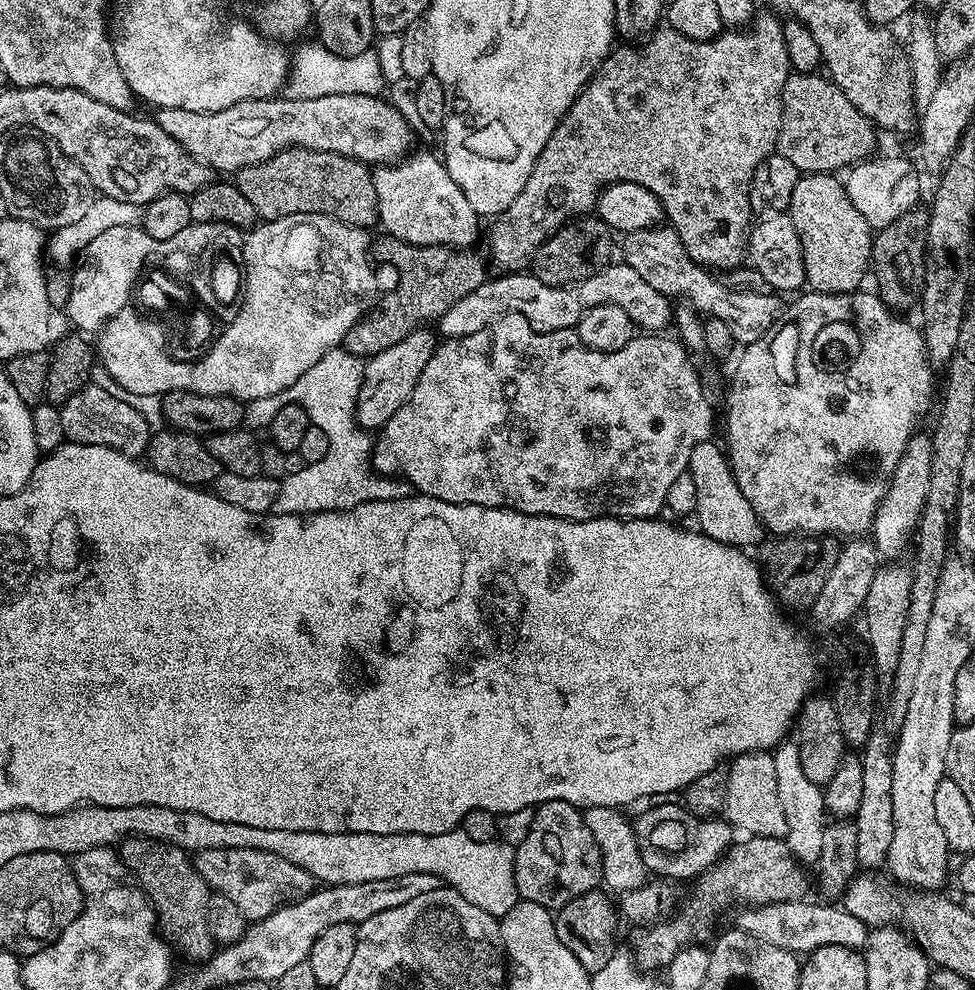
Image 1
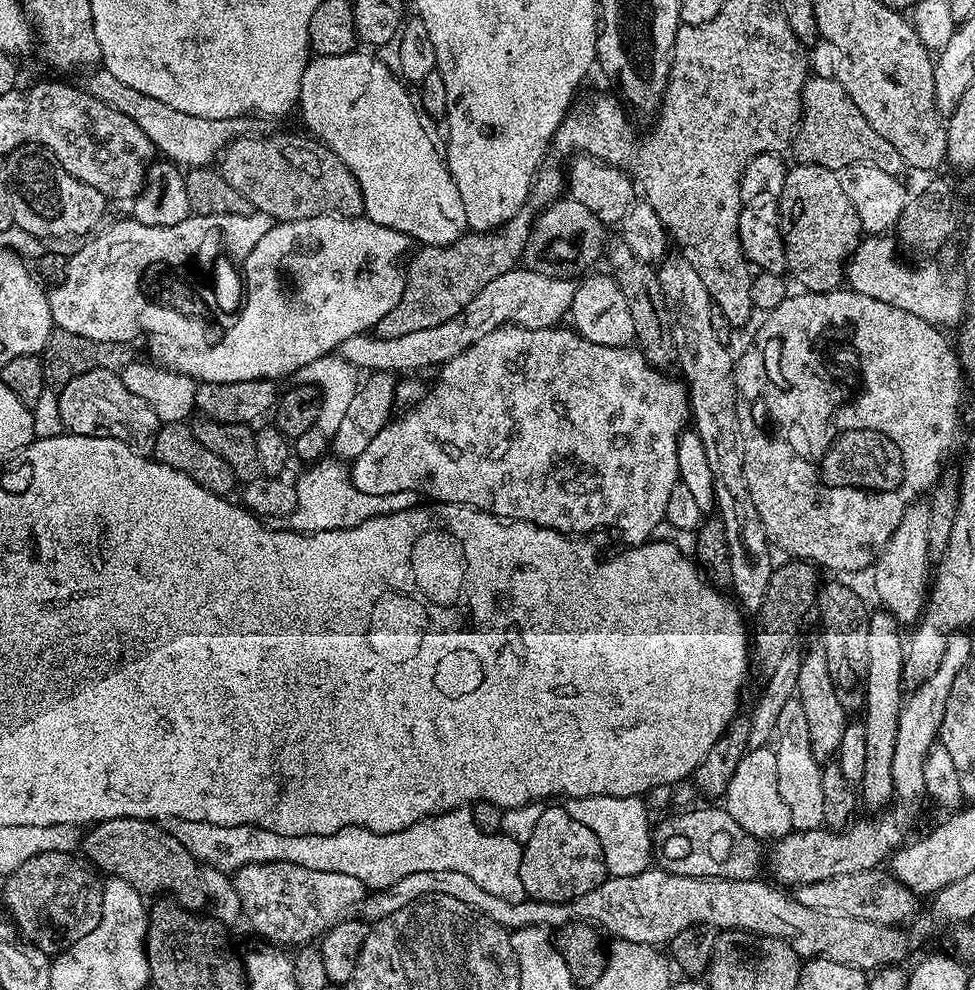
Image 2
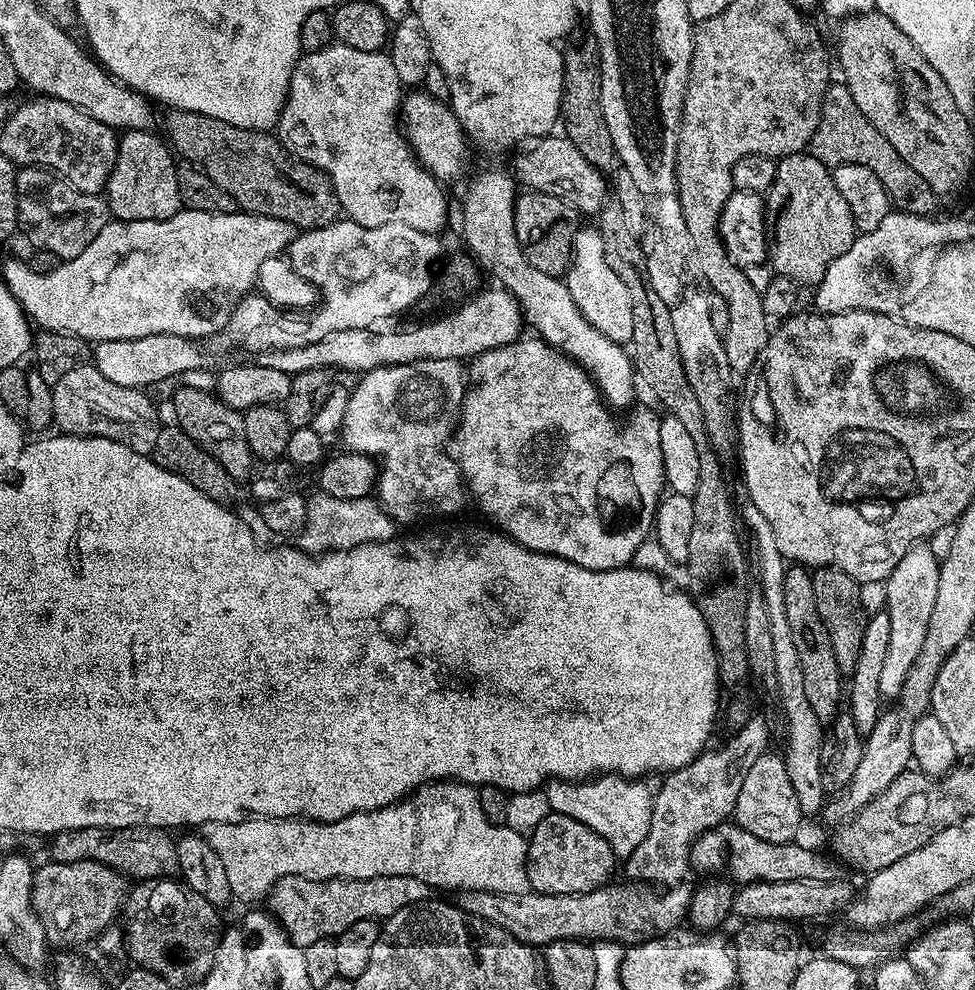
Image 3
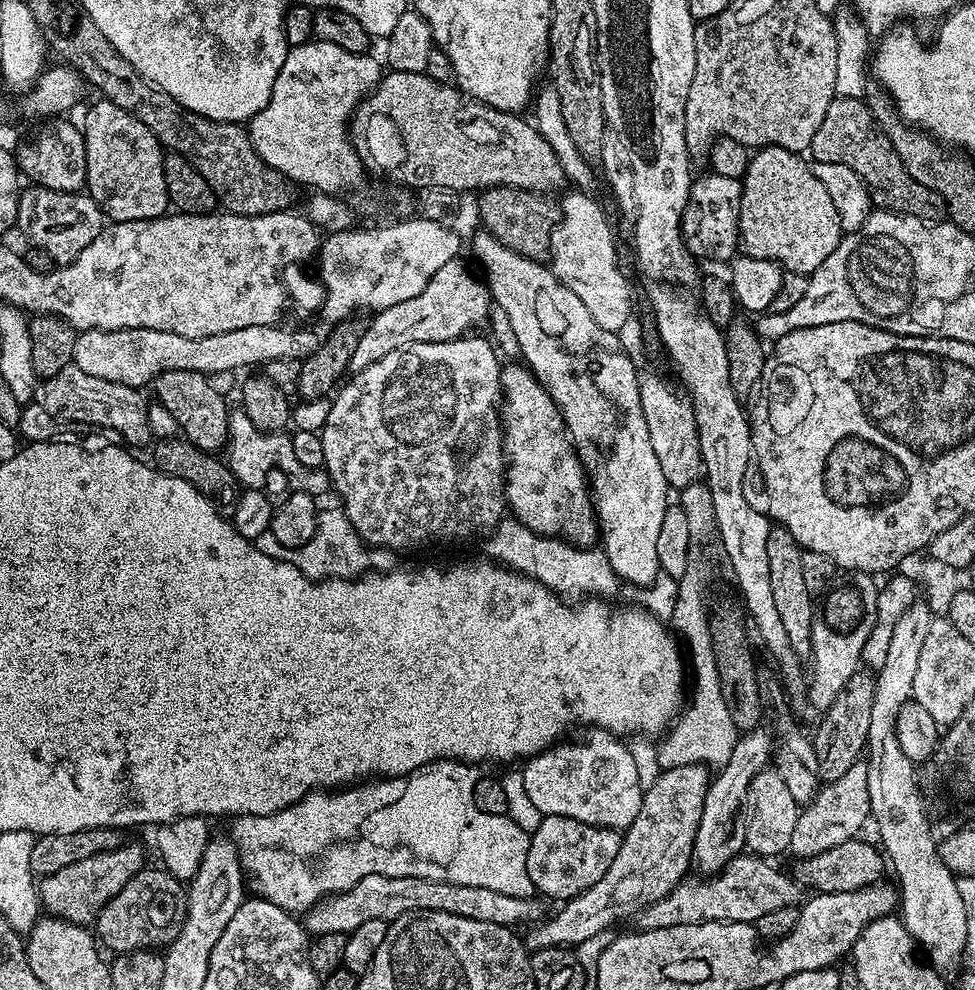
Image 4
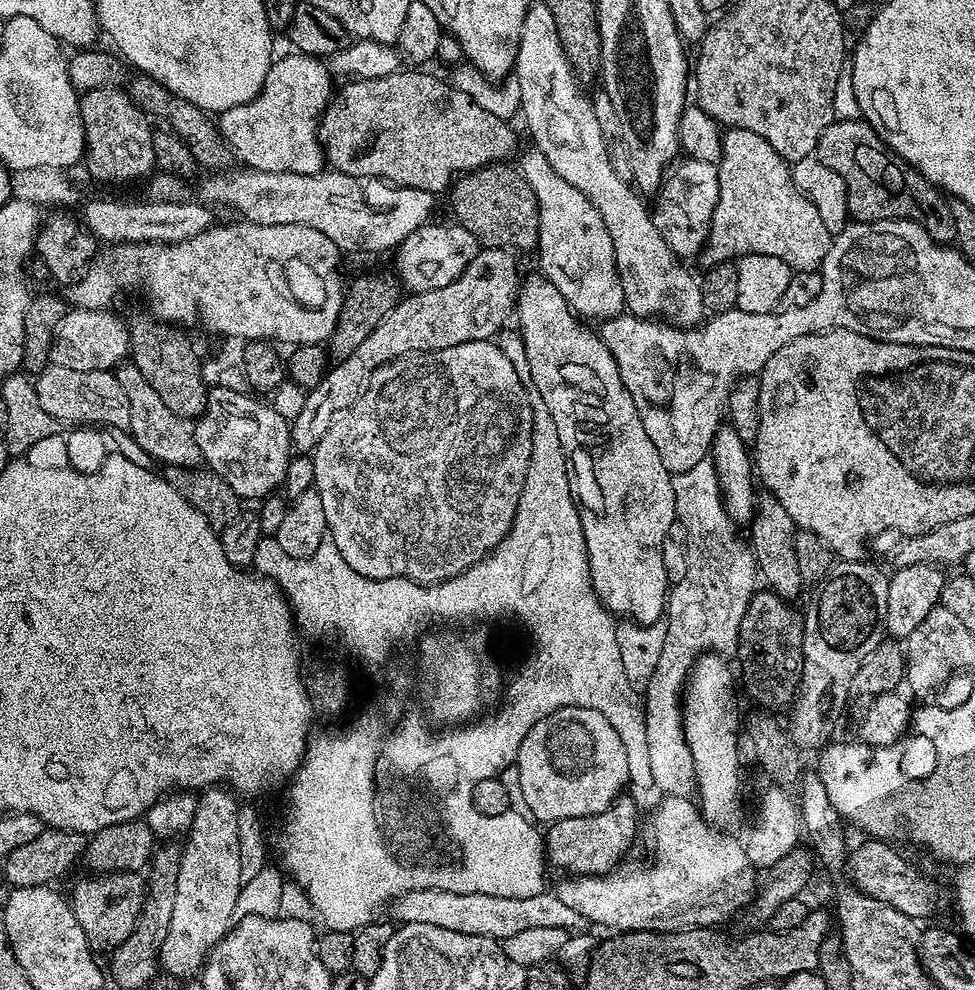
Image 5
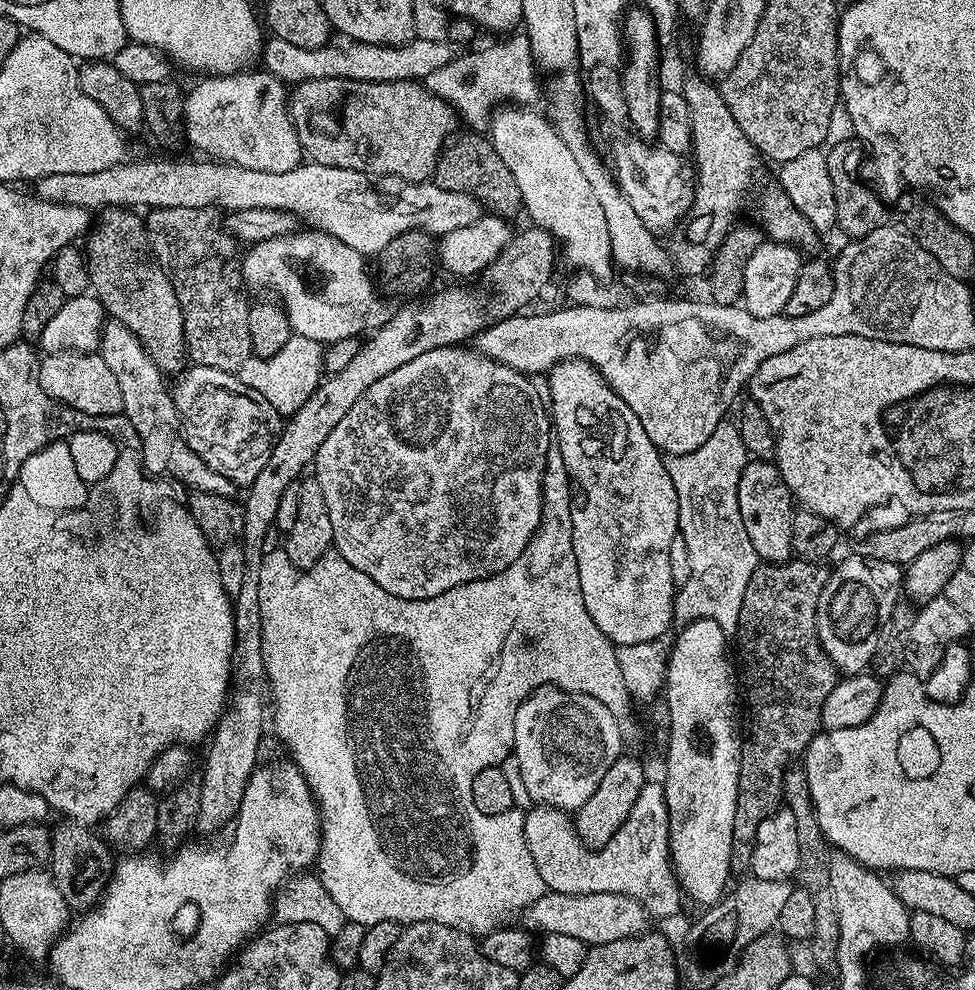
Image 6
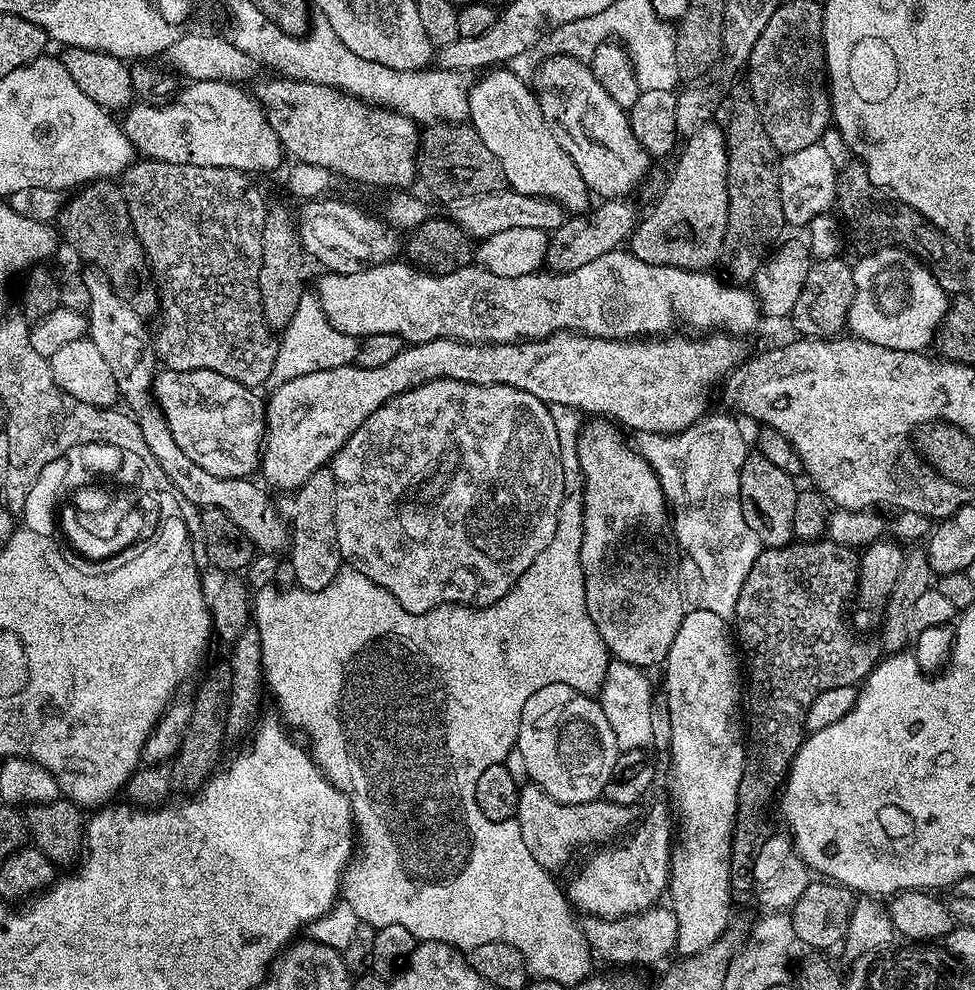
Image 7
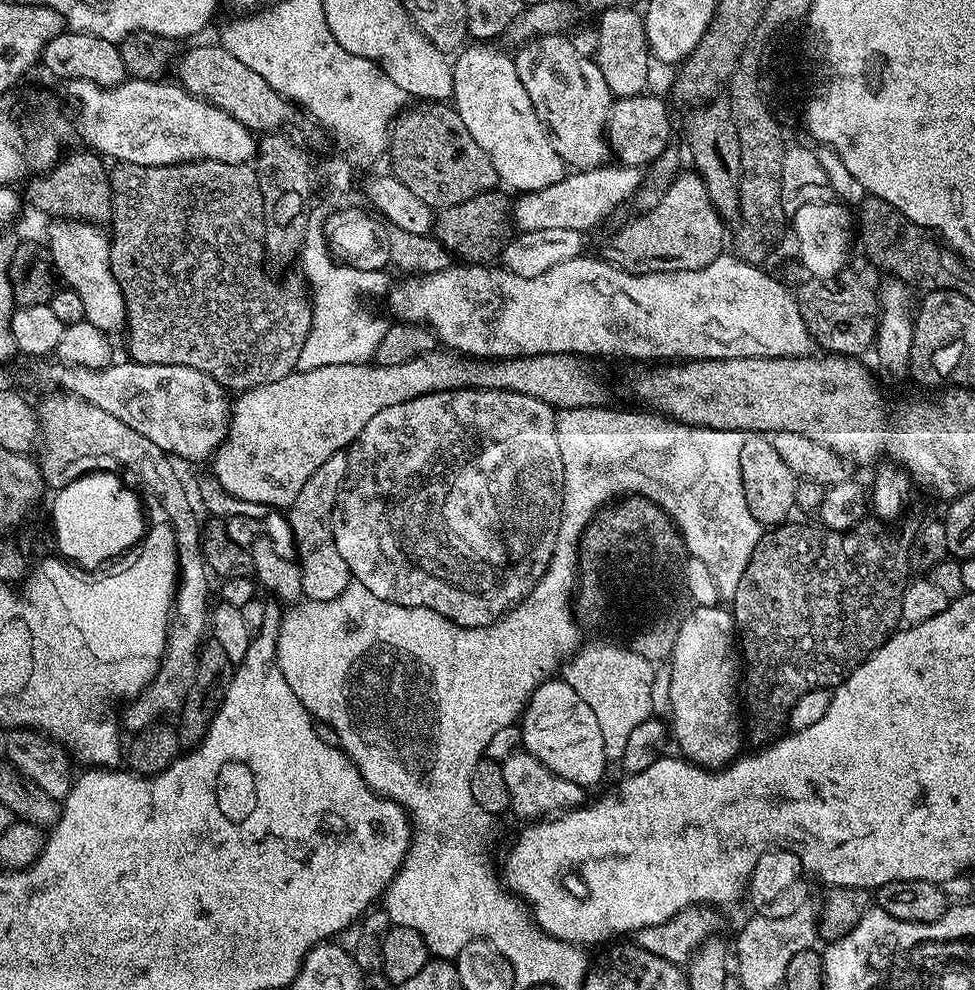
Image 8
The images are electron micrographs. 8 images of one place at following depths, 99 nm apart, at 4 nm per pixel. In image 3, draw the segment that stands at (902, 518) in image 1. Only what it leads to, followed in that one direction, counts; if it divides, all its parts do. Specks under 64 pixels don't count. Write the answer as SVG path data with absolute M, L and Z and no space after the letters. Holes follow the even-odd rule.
M927 543L913 544L912 549L902 554L902 562L894 566L884 588L886 611L890 620L889 650L886 652L885 665L879 675L879 692L889 700L899 697L905 676L910 666L922 654L922 642L926 642L926 630L930 626L930 613L934 610L934 598L938 598L938 574L940 561L928 548Z

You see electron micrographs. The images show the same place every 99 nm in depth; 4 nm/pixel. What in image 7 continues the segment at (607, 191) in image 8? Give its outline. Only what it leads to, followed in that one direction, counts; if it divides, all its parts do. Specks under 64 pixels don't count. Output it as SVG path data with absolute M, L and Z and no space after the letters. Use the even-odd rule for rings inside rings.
M505 186L499 192L482 194L481 196L460 196L447 205L447 215L456 225L477 241L484 240L490 234L498 234L501 230L530 226L534 230L551 233L561 228L566 219L564 207L547 196L531 196L521 192L513 192Z

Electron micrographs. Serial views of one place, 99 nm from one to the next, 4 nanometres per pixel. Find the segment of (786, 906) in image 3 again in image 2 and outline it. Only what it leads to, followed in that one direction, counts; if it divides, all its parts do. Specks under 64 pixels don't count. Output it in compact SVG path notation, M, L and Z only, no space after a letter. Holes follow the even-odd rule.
M883 867L862 870L858 874L842 874L842 878L826 878L826 882L810 882L795 889L794 898L810 910L862 918L879 924L903 925L916 912L918 897Z

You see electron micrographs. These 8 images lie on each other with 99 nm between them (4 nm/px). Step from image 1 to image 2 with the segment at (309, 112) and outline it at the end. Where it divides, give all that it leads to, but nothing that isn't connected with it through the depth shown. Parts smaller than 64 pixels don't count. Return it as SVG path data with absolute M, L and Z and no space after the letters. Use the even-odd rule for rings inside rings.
M96 71L91 73L93 76L86 83L86 90L94 98L114 106L118 114L126 114L126 118L130 118L130 122L134 122L134 126L138 126L146 138L150 138L157 153L177 166L189 169L215 165L220 153L235 137L249 135L250 120L247 116L240 116L237 120L211 120L198 118L194 114L182 114L182 110L174 110L174 106L166 106L166 102L158 102L158 98L150 98L150 94L142 94L139 90L126 86L126 82L114 78L114 74Z

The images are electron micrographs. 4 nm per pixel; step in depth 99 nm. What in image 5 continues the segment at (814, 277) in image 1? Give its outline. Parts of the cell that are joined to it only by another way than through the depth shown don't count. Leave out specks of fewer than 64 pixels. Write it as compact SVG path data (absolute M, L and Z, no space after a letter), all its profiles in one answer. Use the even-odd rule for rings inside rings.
M728 128L722 136L722 154L718 165L718 202L708 227L708 239L704 241L698 257L701 269L732 262L741 256L770 255L781 259L796 272L810 272L823 264L833 239L834 233L826 230L818 210L814 210L814 202L810 202L794 186L789 161L776 153L771 139L754 134L754 130Z

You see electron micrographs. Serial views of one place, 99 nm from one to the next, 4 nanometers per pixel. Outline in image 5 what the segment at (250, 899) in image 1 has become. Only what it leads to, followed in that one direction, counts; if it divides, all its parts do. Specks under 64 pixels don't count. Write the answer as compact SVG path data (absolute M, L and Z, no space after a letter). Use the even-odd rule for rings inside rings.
M414 890L391 901L391 919L400 924L429 924L430 926L442 926L442 930L458 930L458 934L478 934L489 936L503 942L522 930L531 930L545 926L554 926L565 930L579 929L582 917L570 906L564 905L562 898L558 898L555 891L545 890L538 894L530 894L530 898L498 898L498 894L454 894L450 890Z

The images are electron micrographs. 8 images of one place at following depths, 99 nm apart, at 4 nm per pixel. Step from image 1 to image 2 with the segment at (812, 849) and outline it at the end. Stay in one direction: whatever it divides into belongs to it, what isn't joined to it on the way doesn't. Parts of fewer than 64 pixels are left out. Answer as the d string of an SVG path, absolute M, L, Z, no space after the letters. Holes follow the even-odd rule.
M793 698L782 706L778 713L778 726L774 737L774 751L778 758L778 790L786 806L790 809L790 822L798 832L814 830L824 824L822 814L822 767L821 761L814 758L810 750L810 729L806 723L806 714L802 702Z

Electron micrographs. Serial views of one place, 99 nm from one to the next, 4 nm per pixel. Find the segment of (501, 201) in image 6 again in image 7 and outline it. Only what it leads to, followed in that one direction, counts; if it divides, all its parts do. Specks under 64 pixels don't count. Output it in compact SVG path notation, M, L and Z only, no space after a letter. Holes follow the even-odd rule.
M429 123L420 133L420 151L418 153L418 180L428 187L432 196L443 202L451 202L460 196L481 196L491 192L499 192L505 187L506 181L502 174L502 166L490 150L478 138L471 123Z

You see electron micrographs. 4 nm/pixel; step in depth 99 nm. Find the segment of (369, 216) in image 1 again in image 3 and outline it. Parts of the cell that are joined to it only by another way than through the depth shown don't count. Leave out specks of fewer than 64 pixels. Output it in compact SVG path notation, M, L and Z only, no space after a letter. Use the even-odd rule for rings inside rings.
M168 108L165 113L162 128L164 124L173 153L196 165L207 179L227 192L239 211L285 220L297 230L321 228L341 215L336 191L326 173L289 156L271 131L246 130L181 108Z

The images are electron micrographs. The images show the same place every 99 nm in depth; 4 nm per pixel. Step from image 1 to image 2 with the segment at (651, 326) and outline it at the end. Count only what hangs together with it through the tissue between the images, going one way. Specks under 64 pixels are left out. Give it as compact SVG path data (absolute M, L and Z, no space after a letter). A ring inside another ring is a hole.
M517 266L502 274L502 278L494 278L494 282L479 292L478 298L474 298L466 310L442 322L442 326L430 326L430 330L417 330L415 334L405 334L402 338L373 338L368 334L346 338L340 343L338 355L358 370L368 368L369 373L416 374L419 368L435 369L462 354L466 346L474 346L474 342L490 334L490 330L498 330L505 324L516 324L519 328L557 327L563 321L560 319L563 316L565 319L572 311L576 286L575 279L550 278Z

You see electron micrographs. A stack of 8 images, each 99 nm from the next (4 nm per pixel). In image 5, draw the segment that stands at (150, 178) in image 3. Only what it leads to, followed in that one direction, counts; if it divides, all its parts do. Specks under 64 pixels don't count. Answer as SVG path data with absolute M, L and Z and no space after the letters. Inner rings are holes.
M123 87L95 88L83 93L80 117L84 123L86 165L94 179L104 184L120 184L123 180L140 180L145 175L144 180L156 168L153 125Z

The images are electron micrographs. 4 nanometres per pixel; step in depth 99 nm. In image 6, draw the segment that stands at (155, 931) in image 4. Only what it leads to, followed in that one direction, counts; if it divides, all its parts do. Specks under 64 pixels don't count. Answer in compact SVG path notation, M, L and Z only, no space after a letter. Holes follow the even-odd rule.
M65 819L64 824L51 829L52 859L50 871L58 890L62 890L62 898L66 898L69 909L73 913L83 914L96 907L101 896L108 888L114 871L113 853L109 845L99 835L96 836L91 827L77 824L76 821Z

